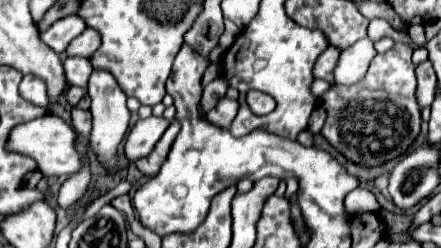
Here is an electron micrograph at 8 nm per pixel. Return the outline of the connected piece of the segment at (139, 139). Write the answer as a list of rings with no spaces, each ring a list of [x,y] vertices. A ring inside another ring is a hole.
[[[149,116],[147,120],[139,120],[125,142],[125,156],[135,162],[141,156],[147,156],[155,144],[159,142],[159,138],[163,136],[163,132],[167,130],[169,120],[165,118],[157,118],[157,116]]]

